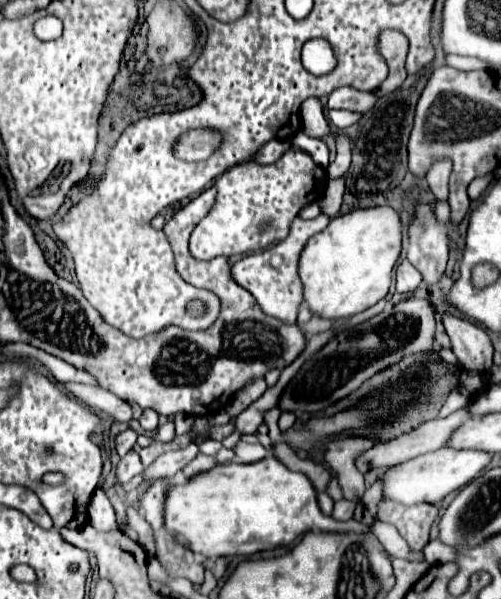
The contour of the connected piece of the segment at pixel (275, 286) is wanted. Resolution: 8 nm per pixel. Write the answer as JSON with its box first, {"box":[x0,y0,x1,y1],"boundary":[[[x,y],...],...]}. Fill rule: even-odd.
{"box":[230,214,330,322],"boundary":[[[320,214],[312,220],[296,218],[292,222],[292,228],[290,228],[290,234],[286,240],[278,242],[270,250],[242,256],[236,264],[232,264],[232,268],[230,268],[232,280],[236,284],[240,284],[242,288],[246,288],[256,298],[256,302],[260,304],[260,308],[266,314],[272,314],[274,318],[278,318],[282,322],[294,322],[298,316],[298,308],[304,302],[304,286],[302,286],[302,280],[298,278],[300,252],[314,234],[318,234],[322,228],[328,226],[328,222],[330,222],[330,218],[326,214]]]}

